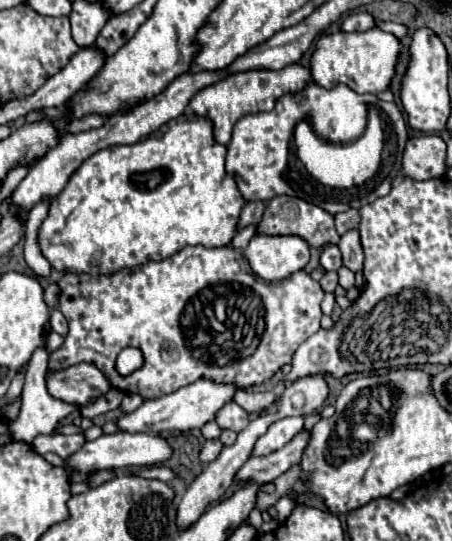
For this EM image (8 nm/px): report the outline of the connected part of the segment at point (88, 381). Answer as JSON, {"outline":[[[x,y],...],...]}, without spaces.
{"outline":[[[90,363],[46,371],[46,385],[52,397],[66,403],[78,403],[80,407],[90,405],[110,389],[108,379]]]}

